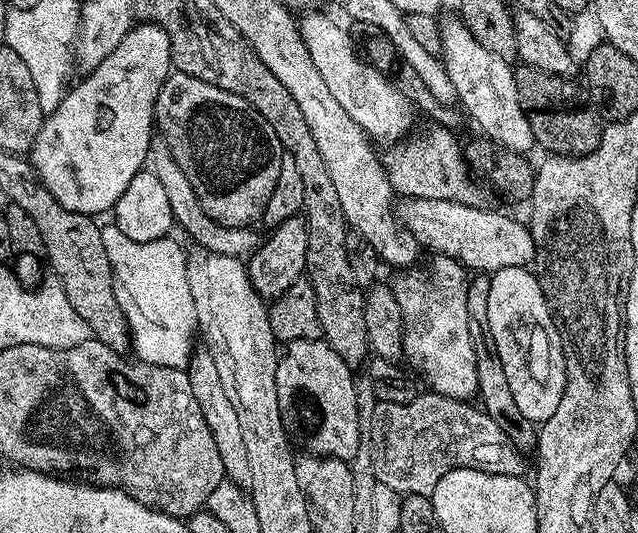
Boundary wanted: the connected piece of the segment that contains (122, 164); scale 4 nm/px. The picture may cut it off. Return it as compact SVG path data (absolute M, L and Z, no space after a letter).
M148 23L134 24L133 28L127 31L123 43L119 43L119 47L115 47L115 51L111 51L111 55L107 55L107 59L103 59L103 63L99 63L99 67L95 67L90 73L84 74L80 78L82 81L53 110L51 108L48 110L45 122L41 124L41 130L31 150L33 171L37 180L45 184L47 191L51 191L51 195L55 195L55 199L59 199L59 203L63 207L67 207L67 211L79 211L80 213L90 215L98 215L97 213L108 214L113 206L117 204L119 195L123 195L123 191L127 189L127 183L131 183L131 179L135 179L135 175L145 169L147 147L155 135L153 108L155 107L157 96L163 87L163 83L169 77L172 63L173 56L171 55L167 31L163 31L160 25L151 25Z

